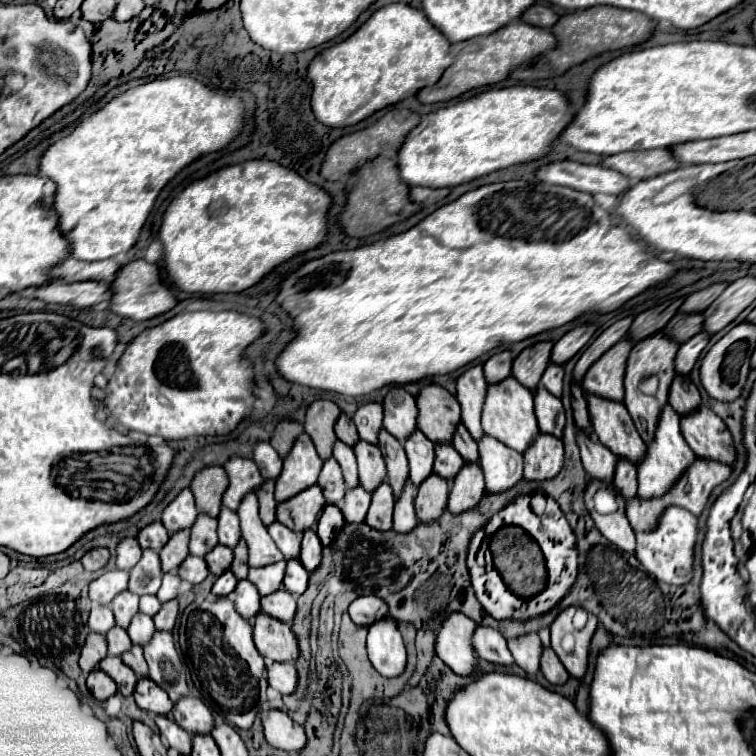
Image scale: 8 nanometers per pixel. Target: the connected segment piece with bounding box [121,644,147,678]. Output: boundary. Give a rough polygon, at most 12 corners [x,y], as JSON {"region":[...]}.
{"region":[[133,648],[121,660],[137,674],[147,676],[143,648]]}

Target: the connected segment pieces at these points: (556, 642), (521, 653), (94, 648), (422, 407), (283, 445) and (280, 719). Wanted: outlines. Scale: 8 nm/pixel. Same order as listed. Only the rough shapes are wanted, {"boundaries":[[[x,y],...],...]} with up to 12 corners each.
{"boundaries":[[[577,606],[563,608],[551,624],[551,648],[575,678],[587,668],[597,618],[583,630],[571,620]],[[533,634],[509,638],[515,662],[527,672],[539,672],[541,640]],[[91,632],[81,648],[79,666],[91,672],[107,656],[103,634]],[[439,384],[415,396],[417,428],[451,442],[459,402]],[[283,418],[275,426],[271,446],[283,456],[303,432],[297,420]],[[283,710],[261,716],[265,740],[301,750],[305,732]]]}

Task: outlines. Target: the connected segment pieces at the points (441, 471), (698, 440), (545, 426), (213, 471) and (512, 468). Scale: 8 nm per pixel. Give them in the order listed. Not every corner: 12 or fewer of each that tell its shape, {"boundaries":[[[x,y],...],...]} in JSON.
{"boundaries":[[[435,444],[433,470],[453,480],[463,466],[451,444]],[[707,406],[681,416],[699,458],[735,462],[725,422]],[[543,386],[533,392],[543,432],[561,438],[561,400]],[[221,466],[191,480],[197,510],[217,516],[229,480]],[[483,434],[477,446],[487,492],[523,478],[523,458]]]}

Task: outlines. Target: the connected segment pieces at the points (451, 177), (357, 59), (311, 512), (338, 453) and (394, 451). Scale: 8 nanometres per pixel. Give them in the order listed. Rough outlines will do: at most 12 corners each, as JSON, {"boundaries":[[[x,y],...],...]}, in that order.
{"boundaries":[[[493,86],[429,112],[397,152],[409,186],[453,188],[541,158],[557,90]],[[407,4],[309,62],[313,114],[357,124],[437,82],[447,38]],[[321,486],[277,504],[277,520],[293,532],[317,524],[325,506]],[[337,440],[333,458],[347,486],[359,484],[353,448]],[[381,430],[379,450],[385,456],[387,480],[401,494],[409,474],[407,456],[399,440]]]}

